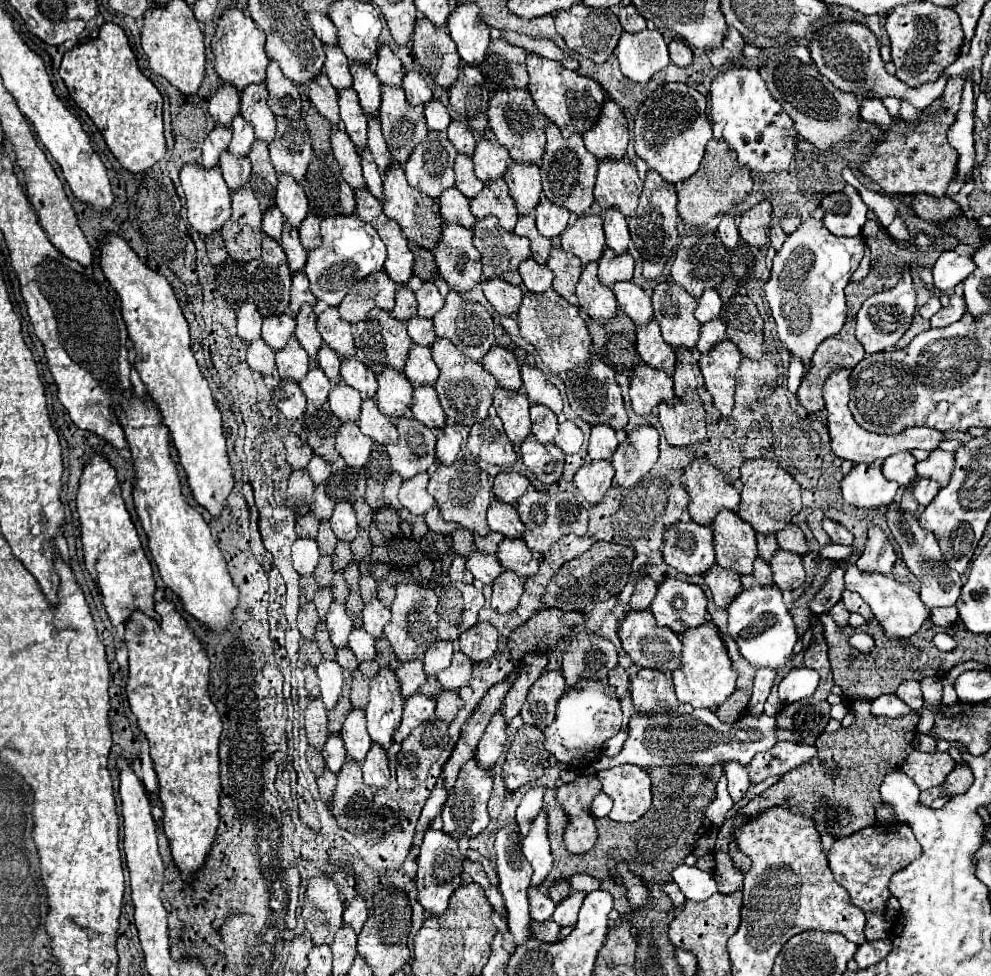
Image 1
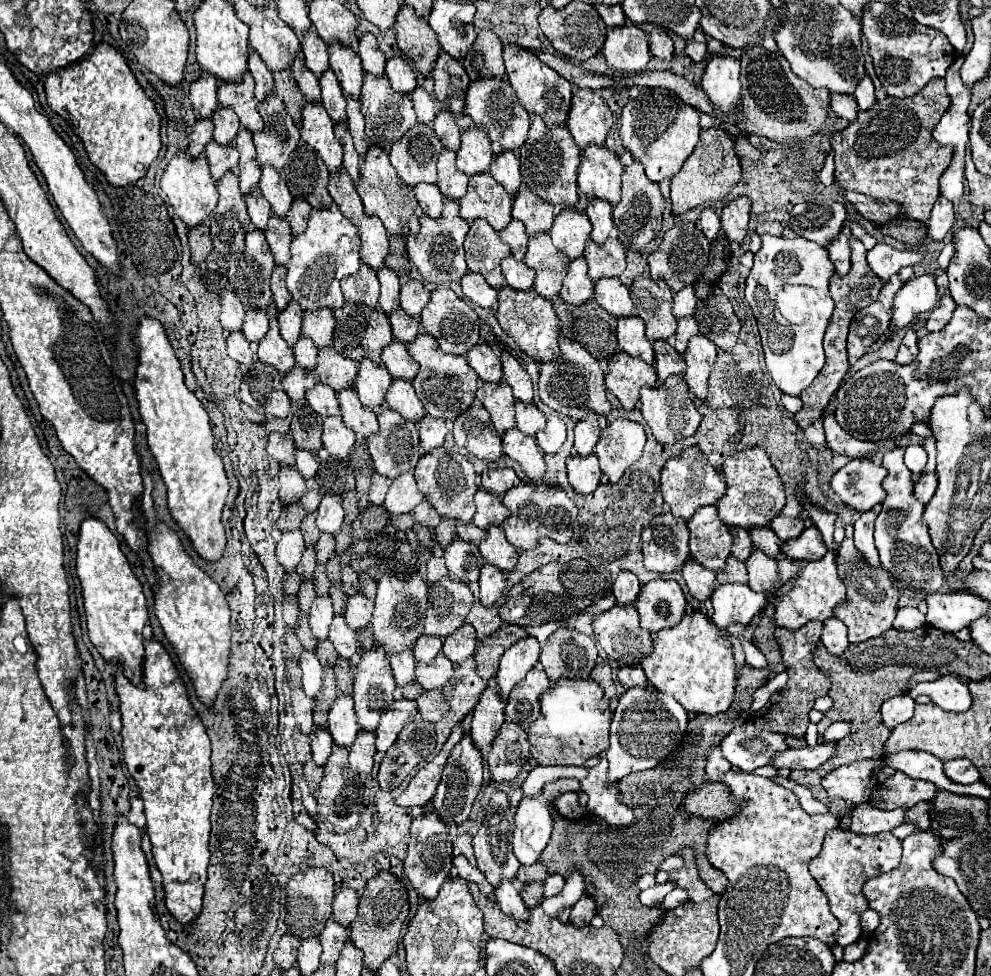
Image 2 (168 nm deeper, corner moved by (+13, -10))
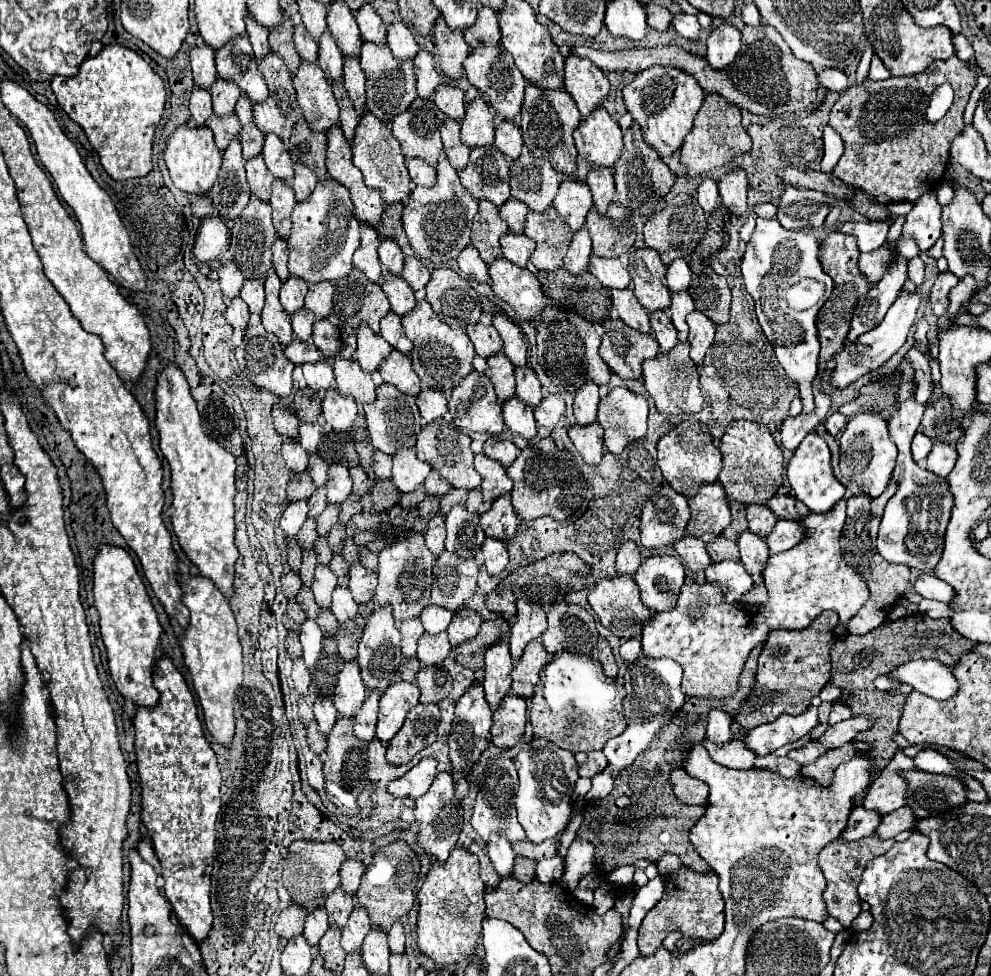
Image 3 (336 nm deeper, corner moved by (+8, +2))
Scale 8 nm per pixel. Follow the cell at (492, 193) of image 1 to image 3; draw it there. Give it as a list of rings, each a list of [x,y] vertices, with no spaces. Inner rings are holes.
[[[489,144],[487,148],[473,148],[467,168],[459,170],[461,184],[475,200],[491,200],[501,206],[509,200],[509,162],[503,152]]]

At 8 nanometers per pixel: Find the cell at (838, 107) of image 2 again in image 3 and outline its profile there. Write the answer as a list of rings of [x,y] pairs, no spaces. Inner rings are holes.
[[[825,68],[825,70],[817,72],[817,76],[819,76],[819,82],[829,90],[837,90],[837,92],[847,90],[847,76],[841,70]]]

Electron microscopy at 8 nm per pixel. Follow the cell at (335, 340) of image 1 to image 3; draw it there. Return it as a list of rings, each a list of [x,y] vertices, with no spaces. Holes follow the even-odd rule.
[[[319,282],[309,286],[309,292],[305,296],[305,308],[309,308],[317,318],[329,316],[333,308],[333,284]]]

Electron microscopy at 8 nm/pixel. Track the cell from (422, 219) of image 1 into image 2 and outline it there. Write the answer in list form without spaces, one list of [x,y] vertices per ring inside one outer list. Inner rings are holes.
[[[370,148],[370,152],[366,154],[366,160],[360,166],[358,194],[364,202],[364,210],[368,214],[378,216],[382,220],[382,224],[386,226],[388,234],[392,234],[392,236],[416,236],[418,234],[420,222],[416,216],[418,202],[414,200],[414,192],[412,192],[412,188],[408,188],[400,182],[400,178],[396,176],[396,170],[392,168],[388,154],[384,150]]]

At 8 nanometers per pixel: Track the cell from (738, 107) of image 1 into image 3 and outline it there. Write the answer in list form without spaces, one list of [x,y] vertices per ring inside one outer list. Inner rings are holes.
[[[723,22],[709,34],[705,58],[711,64],[711,68],[725,68],[735,60],[739,50],[741,50],[741,32],[731,22]]]

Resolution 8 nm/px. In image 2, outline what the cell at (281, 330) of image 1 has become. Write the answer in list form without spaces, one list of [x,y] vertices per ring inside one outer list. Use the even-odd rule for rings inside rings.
[[[250,308],[250,310],[246,312],[242,332],[244,332],[244,336],[246,336],[248,342],[260,344],[260,340],[266,336],[266,330],[268,330],[268,328],[270,328],[270,324],[268,324],[268,314],[266,314],[266,310],[254,310],[254,308]]]

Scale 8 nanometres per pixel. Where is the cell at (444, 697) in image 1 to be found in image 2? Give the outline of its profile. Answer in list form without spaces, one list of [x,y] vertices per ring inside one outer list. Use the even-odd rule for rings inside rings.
[[[432,690],[432,692],[422,692],[422,696],[416,700],[418,702],[418,712],[422,720],[426,722],[438,722],[446,712],[448,712],[448,702],[444,700],[442,692]]]

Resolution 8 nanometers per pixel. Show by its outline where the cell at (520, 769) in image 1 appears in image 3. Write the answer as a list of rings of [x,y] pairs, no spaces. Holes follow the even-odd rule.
[[[509,692],[499,702],[499,708],[493,712],[493,726],[491,726],[493,744],[497,748],[511,748],[523,742],[525,722],[527,722],[525,700]]]

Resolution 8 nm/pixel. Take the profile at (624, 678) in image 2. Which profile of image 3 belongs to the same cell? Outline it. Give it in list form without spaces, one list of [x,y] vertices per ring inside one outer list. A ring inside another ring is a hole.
[[[635,638],[635,640],[625,640],[625,642],[621,644],[619,652],[621,652],[621,658],[623,658],[625,662],[637,660],[637,658],[643,654],[643,652],[641,652],[641,640],[639,640],[639,638]]]

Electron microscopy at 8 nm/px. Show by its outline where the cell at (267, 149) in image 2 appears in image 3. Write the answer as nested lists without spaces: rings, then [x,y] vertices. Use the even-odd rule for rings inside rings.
[[[269,52],[259,60],[259,72],[263,74],[269,96],[263,104],[253,104],[253,118],[263,134],[277,134],[281,140],[289,140],[295,120],[301,116],[295,102],[295,88],[291,74],[279,54]]]

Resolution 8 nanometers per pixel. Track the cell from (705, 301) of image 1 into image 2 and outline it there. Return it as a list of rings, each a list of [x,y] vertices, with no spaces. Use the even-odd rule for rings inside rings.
[[[682,288],[678,294],[674,294],[674,316],[680,318],[692,318],[696,312],[696,294],[694,288]]]

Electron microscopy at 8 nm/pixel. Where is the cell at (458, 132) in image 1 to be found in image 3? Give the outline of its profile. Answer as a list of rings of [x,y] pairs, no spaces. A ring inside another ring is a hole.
[[[441,84],[439,88],[435,88],[435,104],[453,120],[463,120],[465,116],[463,92],[457,86]]]

